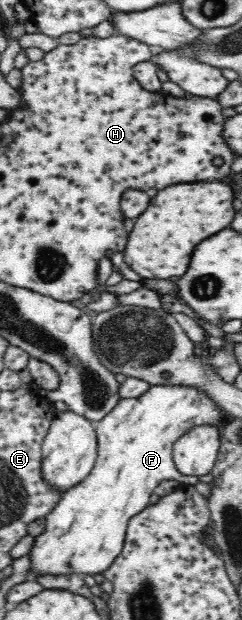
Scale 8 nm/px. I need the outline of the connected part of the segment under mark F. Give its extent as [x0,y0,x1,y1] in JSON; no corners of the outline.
[27,385,222,580]

